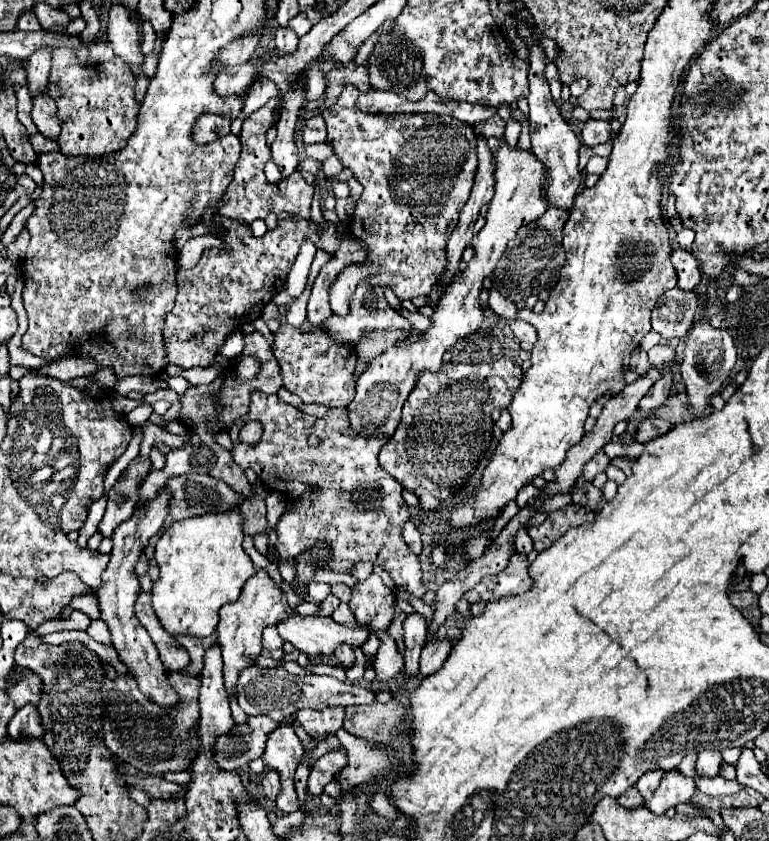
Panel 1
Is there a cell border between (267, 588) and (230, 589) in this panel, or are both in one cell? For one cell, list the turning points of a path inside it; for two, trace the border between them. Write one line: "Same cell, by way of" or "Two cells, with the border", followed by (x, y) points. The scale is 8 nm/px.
Two cells, with the border (217, 632), (220, 608), (224, 604), (235, 602), (242, 593), (244, 584), (257, 571)

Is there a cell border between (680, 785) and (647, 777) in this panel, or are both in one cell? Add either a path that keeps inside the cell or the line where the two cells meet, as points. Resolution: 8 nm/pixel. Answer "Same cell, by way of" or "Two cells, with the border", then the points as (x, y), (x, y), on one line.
Two cells, with the border (643, 801), (648, 801), (653, 796), (654, 790), (656, 790), (656, 788), (658, 788), (658, 786), (660, 785), (660, 782), (664, 777), (665, 771)

